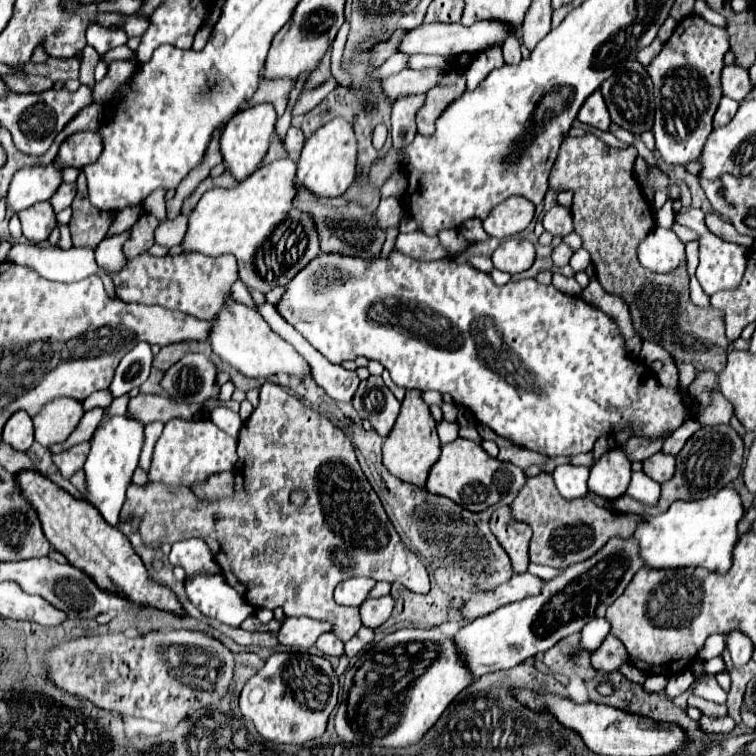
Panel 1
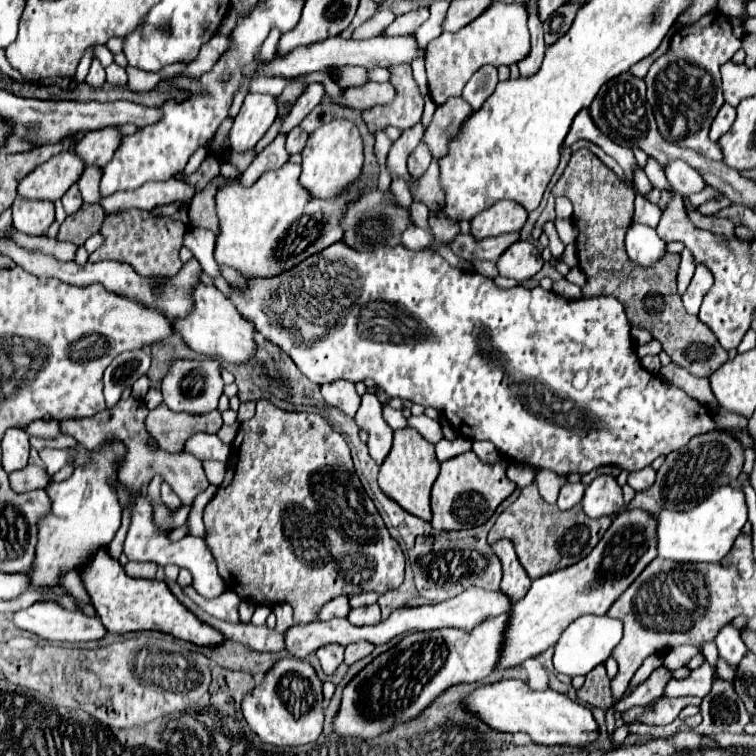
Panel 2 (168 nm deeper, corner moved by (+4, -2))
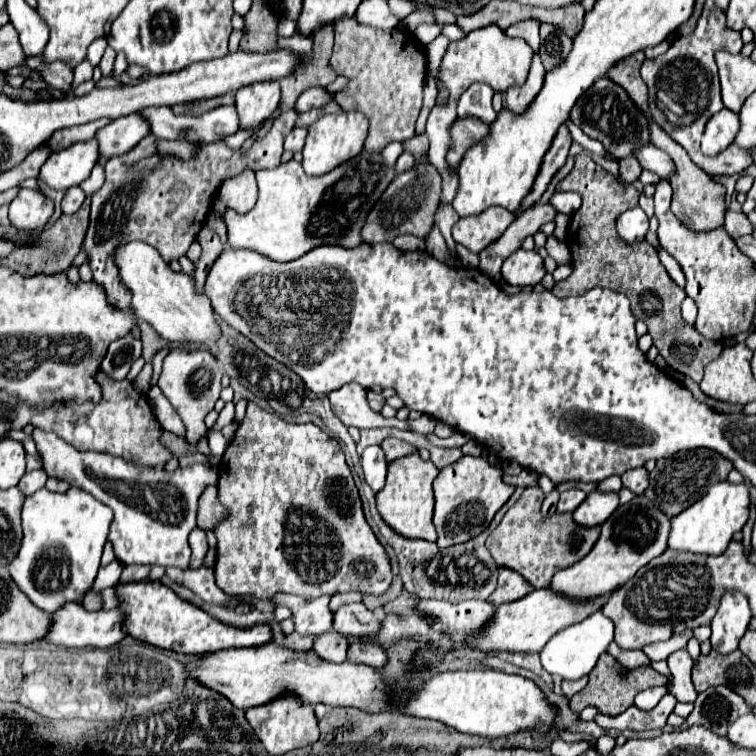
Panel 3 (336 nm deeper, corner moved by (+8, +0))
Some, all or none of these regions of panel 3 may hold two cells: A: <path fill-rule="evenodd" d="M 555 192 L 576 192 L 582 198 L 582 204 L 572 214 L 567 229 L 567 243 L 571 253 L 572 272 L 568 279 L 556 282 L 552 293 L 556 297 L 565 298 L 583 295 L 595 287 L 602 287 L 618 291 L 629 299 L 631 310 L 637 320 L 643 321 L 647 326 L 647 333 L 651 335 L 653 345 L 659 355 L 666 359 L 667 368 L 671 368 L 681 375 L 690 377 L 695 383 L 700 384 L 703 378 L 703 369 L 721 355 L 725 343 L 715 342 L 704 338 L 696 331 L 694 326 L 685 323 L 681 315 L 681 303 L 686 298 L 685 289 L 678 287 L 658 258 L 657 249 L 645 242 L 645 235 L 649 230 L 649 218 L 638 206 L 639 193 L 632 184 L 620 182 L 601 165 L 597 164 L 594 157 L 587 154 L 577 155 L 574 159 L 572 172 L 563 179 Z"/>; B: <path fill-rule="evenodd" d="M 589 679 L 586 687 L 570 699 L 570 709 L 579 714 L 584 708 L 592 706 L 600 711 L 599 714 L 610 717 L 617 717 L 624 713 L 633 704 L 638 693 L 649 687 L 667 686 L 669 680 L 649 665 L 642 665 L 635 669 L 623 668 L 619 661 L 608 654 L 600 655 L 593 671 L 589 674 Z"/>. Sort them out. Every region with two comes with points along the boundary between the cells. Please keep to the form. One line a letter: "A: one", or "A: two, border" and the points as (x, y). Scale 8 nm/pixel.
A: two, border (637, 206), (624, 210), (616, 218), (615, 226), (617, 234), (624, 241), (644, 242)
B: one

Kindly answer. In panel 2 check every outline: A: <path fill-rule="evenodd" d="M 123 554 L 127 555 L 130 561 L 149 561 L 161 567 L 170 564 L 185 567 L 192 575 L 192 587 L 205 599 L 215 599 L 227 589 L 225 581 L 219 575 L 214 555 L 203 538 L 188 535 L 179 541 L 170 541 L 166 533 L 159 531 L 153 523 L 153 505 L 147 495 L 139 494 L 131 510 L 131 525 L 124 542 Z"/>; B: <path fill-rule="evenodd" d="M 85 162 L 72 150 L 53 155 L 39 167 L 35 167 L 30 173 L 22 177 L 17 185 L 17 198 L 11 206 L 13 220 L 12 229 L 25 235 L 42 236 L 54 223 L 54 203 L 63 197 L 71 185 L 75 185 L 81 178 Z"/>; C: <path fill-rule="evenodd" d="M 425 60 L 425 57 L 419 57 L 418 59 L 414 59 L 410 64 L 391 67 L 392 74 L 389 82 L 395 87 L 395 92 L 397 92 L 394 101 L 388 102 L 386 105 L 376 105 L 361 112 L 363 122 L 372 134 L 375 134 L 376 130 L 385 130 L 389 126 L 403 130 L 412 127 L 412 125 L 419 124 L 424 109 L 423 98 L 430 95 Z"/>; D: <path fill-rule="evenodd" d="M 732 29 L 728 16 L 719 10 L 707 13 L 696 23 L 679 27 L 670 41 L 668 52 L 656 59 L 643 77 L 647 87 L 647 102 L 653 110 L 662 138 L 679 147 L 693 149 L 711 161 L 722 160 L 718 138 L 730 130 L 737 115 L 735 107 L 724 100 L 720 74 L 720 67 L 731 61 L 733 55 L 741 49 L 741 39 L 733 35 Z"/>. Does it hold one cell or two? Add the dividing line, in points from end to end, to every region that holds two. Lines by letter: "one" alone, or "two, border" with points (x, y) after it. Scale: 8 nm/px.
A: one
B: two, border (17, 198), (24, 198), (26, 200), (44, 199), (52, 202)
C: two, border (410, 64), (411, 75), (416, 83), (418, 92), (423, 97)
D: two, border (725, 102), (717, 110), (708, 131), (708, 136), (716, 142)

